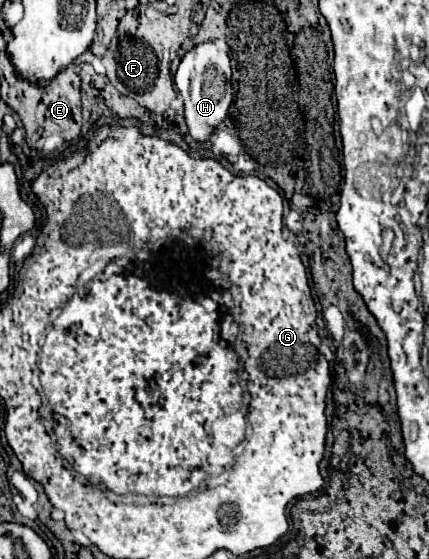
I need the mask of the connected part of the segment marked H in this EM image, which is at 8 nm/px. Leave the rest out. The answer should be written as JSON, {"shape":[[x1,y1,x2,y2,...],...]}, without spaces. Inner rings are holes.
{"shape":[[214,42,198,44,182,58,176,70,176,86,184,98,184,120,188,132,196,142,208,142,214,128,218,128,226,120,228,108,232,104,230,76,230,58,226,52,218,50]]}

